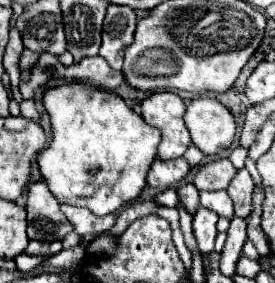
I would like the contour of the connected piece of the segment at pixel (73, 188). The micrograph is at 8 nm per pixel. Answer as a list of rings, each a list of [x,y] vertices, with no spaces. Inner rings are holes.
[[[68,83],[46,89],[42,103],[50,115],[52,139],[38,153],[36,161],[50,193],[58,199],[58,203],[86,207],[96,215],[108,215],[120,211],[128,201],[140,195],[160,143],[160,131],[156,127],[148,125],[140,115],[136,115],[120,95],[88,83]]]

